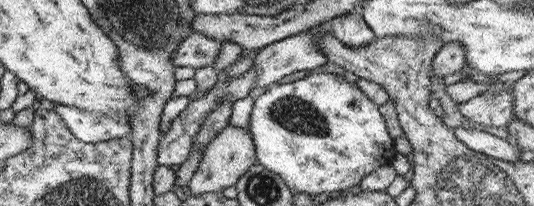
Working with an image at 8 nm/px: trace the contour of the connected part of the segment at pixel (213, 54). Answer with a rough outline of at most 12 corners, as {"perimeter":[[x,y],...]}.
{"perimeter":[[191,33],[170,59],[175,67],[214,65],[221,43]]}

